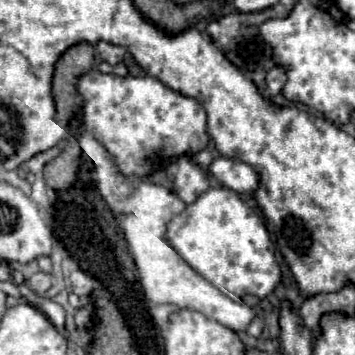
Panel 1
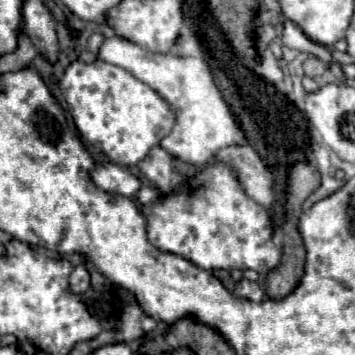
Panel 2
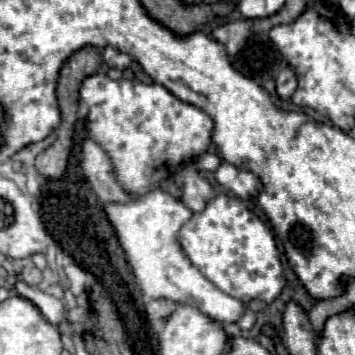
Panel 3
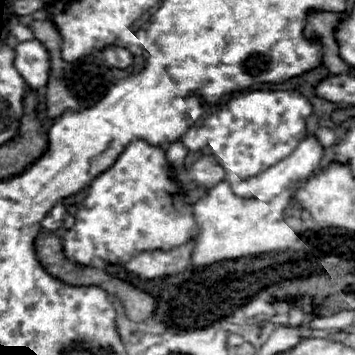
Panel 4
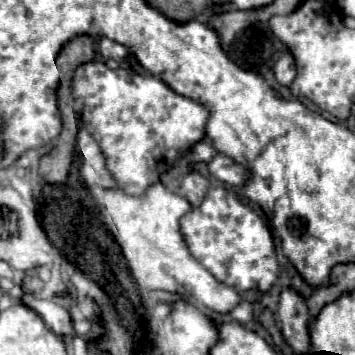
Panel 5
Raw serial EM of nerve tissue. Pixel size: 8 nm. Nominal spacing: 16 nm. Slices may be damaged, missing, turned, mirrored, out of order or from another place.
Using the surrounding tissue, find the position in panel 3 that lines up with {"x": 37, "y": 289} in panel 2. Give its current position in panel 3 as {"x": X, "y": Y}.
{"x": 328, "y": 79}

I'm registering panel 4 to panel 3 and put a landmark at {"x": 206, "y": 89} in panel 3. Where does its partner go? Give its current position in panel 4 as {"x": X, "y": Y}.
{"x": 106, "y": 137}

